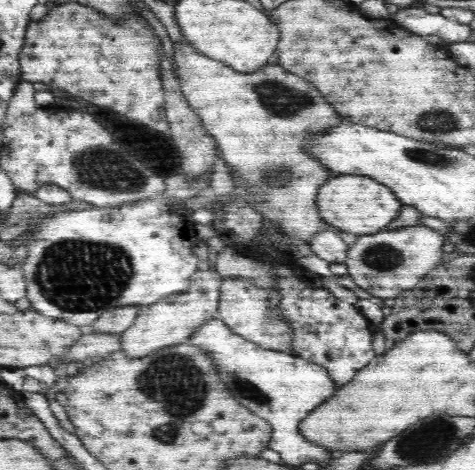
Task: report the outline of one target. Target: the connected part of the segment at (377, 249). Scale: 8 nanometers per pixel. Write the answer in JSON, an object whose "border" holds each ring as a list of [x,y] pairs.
{"border":[[[423,225],[366,234],[360,236],[352,248],[348,248],[348,274],[368,294],[378,298],[394,298],[402,290],[414,288],[424,274],[438,266],[440,258],[448,258],[442,250],[445,243],[445,234]]]}

